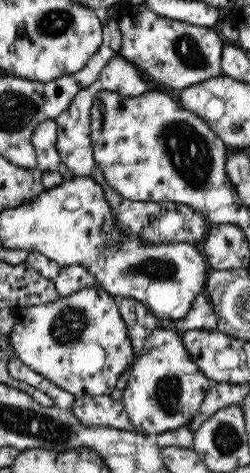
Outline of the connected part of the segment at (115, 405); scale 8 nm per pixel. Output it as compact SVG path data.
M110 395L76 397L69 410L86 427L107 427L135 431L124 406Z

